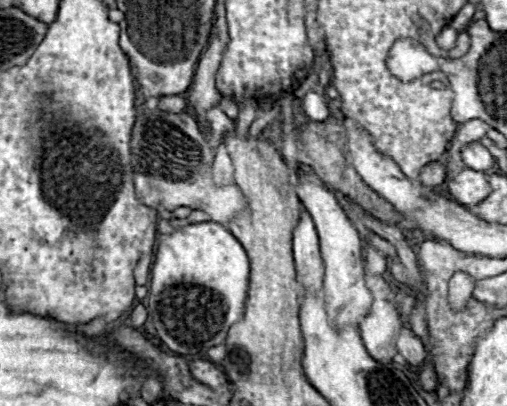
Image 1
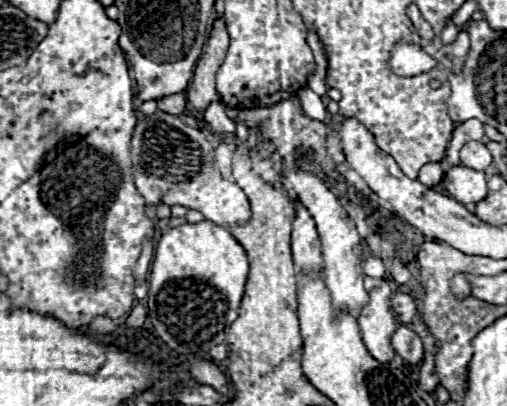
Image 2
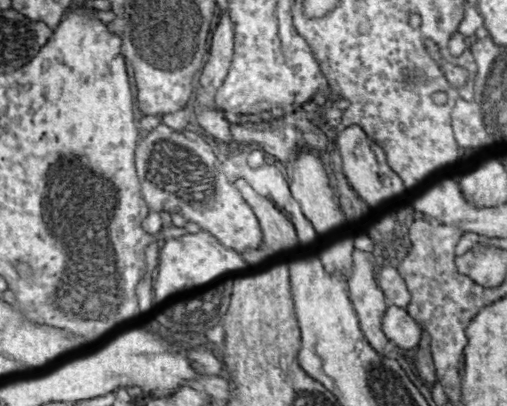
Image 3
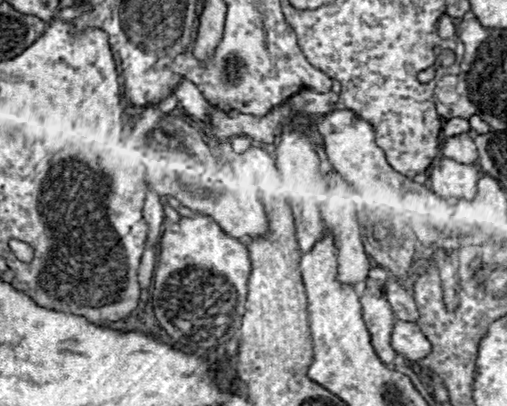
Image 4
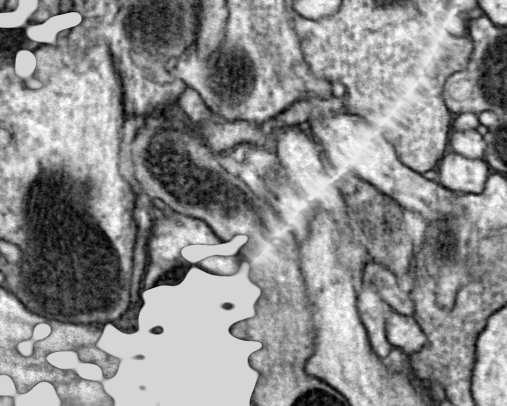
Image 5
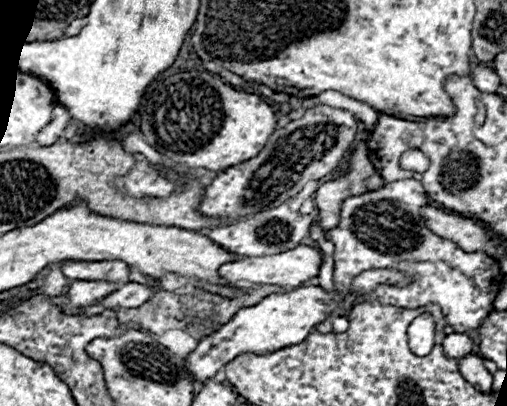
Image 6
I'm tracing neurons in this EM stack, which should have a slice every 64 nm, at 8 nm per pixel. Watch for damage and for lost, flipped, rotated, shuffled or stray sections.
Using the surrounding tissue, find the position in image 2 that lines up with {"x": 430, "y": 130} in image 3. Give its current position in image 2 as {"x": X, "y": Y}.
{"x": 422, "y": 108}

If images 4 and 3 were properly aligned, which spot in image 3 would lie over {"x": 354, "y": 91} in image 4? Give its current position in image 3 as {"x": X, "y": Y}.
{"x": 366, "y": 106}

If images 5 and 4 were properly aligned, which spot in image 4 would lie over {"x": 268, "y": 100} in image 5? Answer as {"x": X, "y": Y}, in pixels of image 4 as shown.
{"x": 265, "y": 94}

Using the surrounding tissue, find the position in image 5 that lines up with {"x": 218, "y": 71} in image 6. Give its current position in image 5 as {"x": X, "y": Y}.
{"x": 136, "y": 284}

